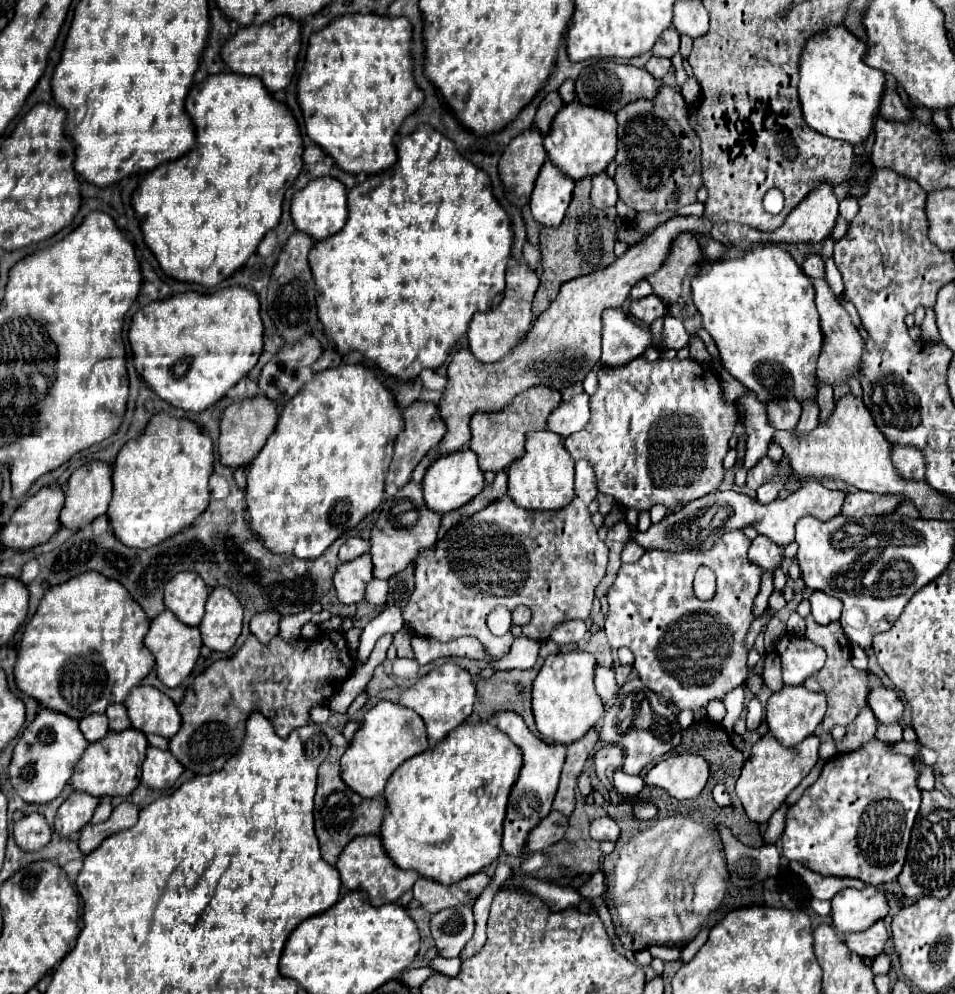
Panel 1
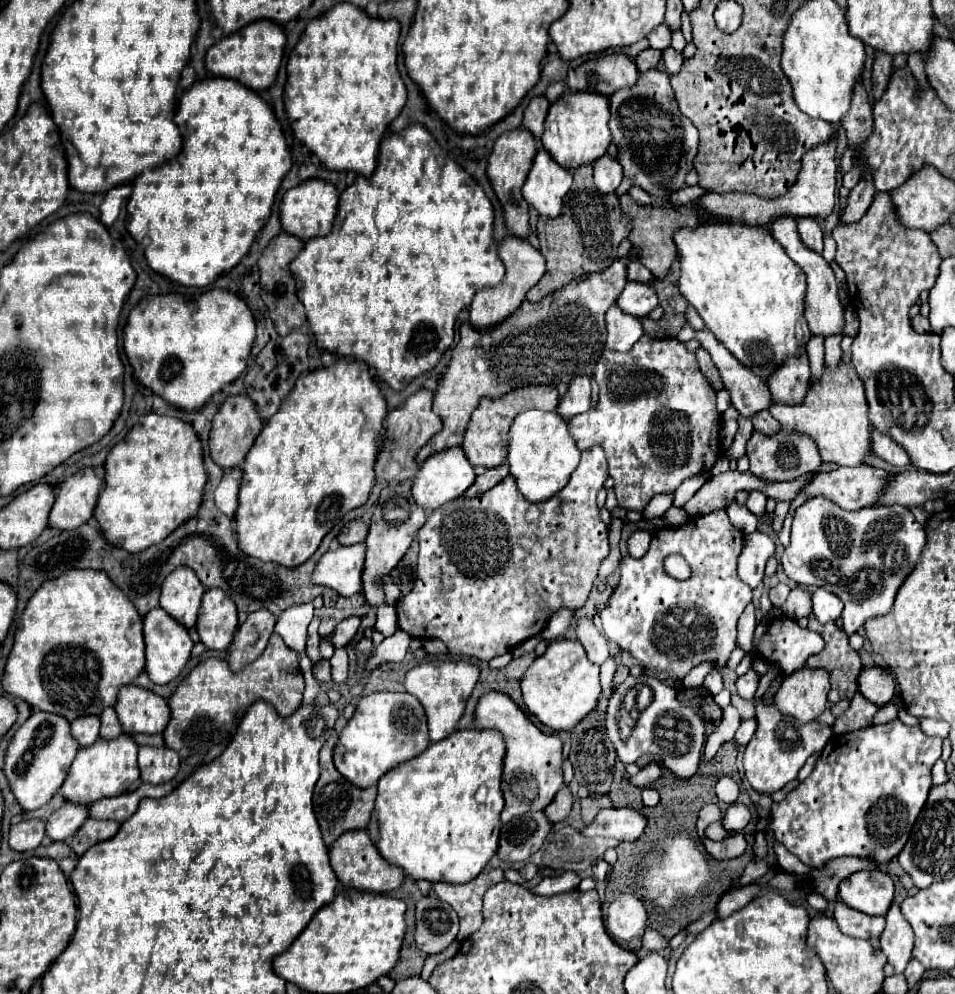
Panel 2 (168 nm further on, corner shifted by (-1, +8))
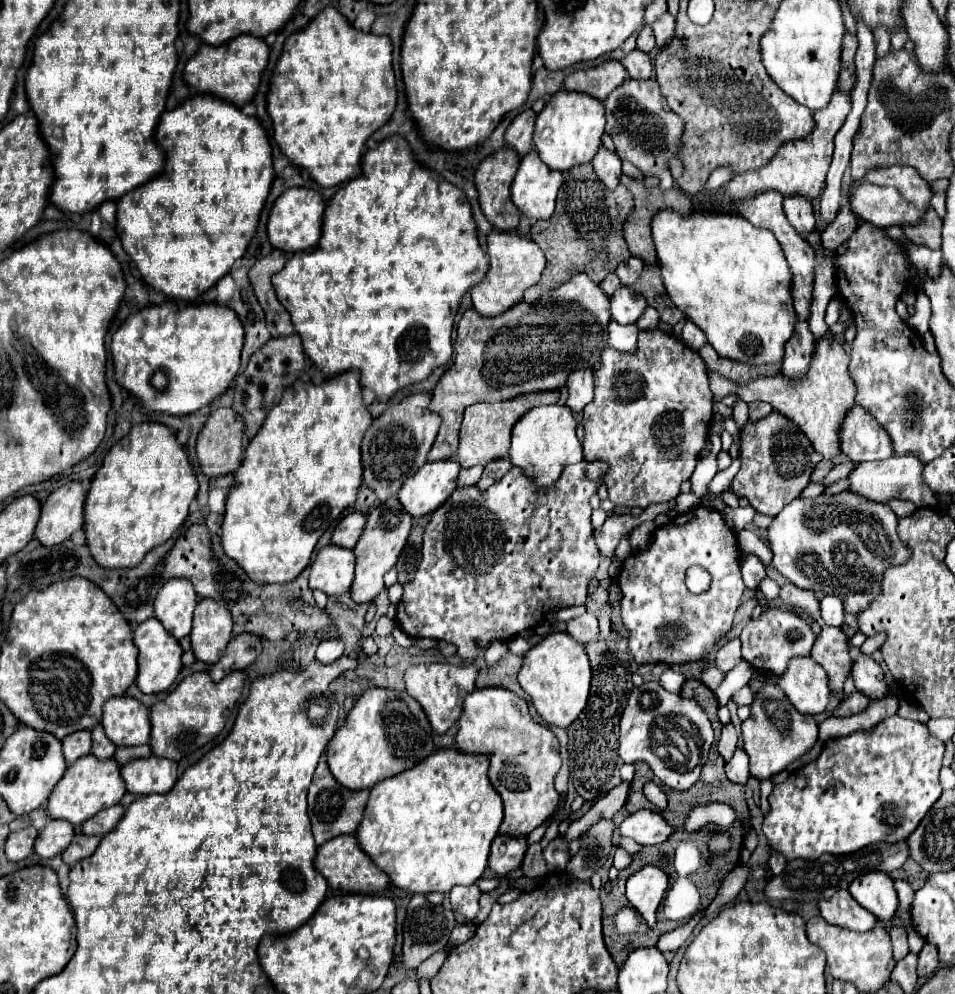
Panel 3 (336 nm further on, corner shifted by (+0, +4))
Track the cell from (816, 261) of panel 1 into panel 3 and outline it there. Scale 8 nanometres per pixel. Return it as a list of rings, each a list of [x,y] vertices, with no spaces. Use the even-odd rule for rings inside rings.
[[[784,198],[784,212],[786,212],[788,222],[794,226],[794,230],[802,238],[806,238],[810,232],[816,230],[814,210],[808,198]]]

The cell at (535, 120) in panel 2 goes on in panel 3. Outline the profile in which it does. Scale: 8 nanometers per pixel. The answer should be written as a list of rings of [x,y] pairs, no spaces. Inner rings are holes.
[[[524,110],[514,118],[514,122],[508,126],[504,138],[510,148],[518,152],[522,158],[526,152],[532,150],[532,134],[534,134],[534,122],[536,122],[536,112]]]

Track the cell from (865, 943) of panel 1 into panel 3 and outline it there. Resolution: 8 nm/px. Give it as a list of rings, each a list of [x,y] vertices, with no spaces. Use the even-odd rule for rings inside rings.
[[[838,890],[832,898],[820,900],[818,910],[820,910],[820,916],[824,920],[828,920],[828,924],[842,926],[842,928],[856,930],[856,932],[872,930],[872,926],[876,926],[876,922],[878,922],[874,914],[864,910],[850,896],[848,890]]]

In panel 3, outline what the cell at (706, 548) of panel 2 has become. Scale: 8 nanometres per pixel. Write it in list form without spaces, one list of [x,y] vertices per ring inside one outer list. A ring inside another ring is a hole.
[[[698,506],[686,514],[676,516],[668,524],[656,528],[650,546],[646,550],[632,552],[622,562],[622,568],[618,574],[618,584],[622,590],[622,600],[620,600],[622,624],[630,634],[628,636],[630,654],[634,656],[634,660],[638,664],[664,662],[668,666],[700,662],[716,642],[726,638],[726,634],[732,628],[732,620],[734,620],[736,608],[740,604],[740,598],[746,590],[742,576],[740,576],[736,536],[724,524],[722,514],[708,506]],[[692,564],[698,564],[712,574],[712,586],[706,594],[692,594],[692,592],[688,592],[688,588],[684,584],[686,568]]]

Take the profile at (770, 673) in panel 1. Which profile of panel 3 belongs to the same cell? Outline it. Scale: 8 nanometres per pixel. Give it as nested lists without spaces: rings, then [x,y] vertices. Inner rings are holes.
[[[764,684],[750,706],[750,718],[742,722],[744,750],[750,758],[750,776],[768,780],[772,774],[784,770],[790,762],[806,754],[818,740],[818,724],[812,716],[800,714],[778,688],[778,684]]]

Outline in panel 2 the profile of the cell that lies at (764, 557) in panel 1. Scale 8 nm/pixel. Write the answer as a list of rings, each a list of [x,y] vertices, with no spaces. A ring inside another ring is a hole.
[[[753,532],[745,536],[745,546],[739,556],[739,576],[743,582],[749,582],[751,588],[757,588],[763,582],[765,562],[775,556],[775,542],[763,532]]]

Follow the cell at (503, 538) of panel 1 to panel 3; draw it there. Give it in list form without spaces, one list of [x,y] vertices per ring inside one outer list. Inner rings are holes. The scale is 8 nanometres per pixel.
[[[586,460],[580,464],[572,464],[566,466],[558,478],[556,484],[548,486],[548,490],[538,490],[538,486],[534,482],[530,482],[530,478],[524,474],[524,470],[520,468],[512,468],[500,482],[496,482],[496,486],[490,486],[488,490],[478,490],[478,486],[464,486],[464,488],[456,488],[452,492],[452,496],[432,514],[430,524],[426,526],[424,532],[424,546],[422,546],[422,562],[414,574],[414,578],[406,584],[402,600],[398,604],[398,622],[402,626],[402,630],[406,630],[412,638],[438,638],[438,640],[446,640],[452,642],[458,648],[458,656],[472,662],[476,656],[482,656],[486,652],[486,648],[494,642],[508,642],[512,636],[534,628],[538,622],[542,622],[552,610],[556,608],[566,608],[566,606],[582,606],[586,602],[586,590],[590,580],[594,578],[596,570],[598,570],[598,548],[594,542],[594,528],[590,524],[590,514],[592,508],[588,504],[588,498],[598,490],[598,482],[590,482],[584,476],[584,468],[586,468]]]

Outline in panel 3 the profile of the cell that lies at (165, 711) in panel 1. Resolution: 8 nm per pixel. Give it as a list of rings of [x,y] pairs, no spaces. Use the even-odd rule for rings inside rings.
[[[116,696],[104,704],[102,728],[116,746],[140,746],[150,742],[148,708],[130,696]]]

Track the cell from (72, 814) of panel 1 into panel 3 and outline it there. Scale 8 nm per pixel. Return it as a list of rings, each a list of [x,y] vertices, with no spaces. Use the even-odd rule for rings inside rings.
[[[50,820],[44,826],[44,830],[38,834],[38,838],[34,842],[34,852],[44,860],[54,858],[68,848],[72,838],[74,838],[72,824],[68,824],[64,820]]]

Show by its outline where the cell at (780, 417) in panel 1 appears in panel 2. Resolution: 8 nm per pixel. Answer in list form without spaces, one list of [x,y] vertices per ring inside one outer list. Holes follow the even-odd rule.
[[[803,352],[797,358],[787,358],[781,370],[777,370],[777,374],[771,374],[767,384],[771,390],[771,398],[775,402],[785,402],[785,404],[803,402],[803,396],[811,386],[807,354]]]

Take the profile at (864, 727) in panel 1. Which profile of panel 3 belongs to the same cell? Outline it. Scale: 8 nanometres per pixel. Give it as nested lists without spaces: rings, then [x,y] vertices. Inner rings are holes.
[[[852,692],[848,698],[844,698],[840,704],[838,704],[838,708],[832,712],[834,716],[850,716],[850,714],[858,714],[858,712],[862,712],[866,706],[868,706],[868,696],[864,696],[862,692]]]

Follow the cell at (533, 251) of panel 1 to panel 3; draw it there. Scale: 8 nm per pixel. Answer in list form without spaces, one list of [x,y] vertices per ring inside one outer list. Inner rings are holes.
[[[502,148],[498,150],[496,154],[488,156],[484,162],[480,162],[476,174],[474,174],[474,184],[476,184],[476,190],[478,190],[478,202],[480,202],[480,208],[484,212],[484,216],[488,218],[488,222],[496,228],[496,230],[516,230],[518,226],[518,220],[520,220],[520,212],[518,208],[514,206],[514,202],[510,200],[510,186],[514,182],[514,176],[516,176],[516,170],[518,170],[518,154],[516,150],[512,148]]]

